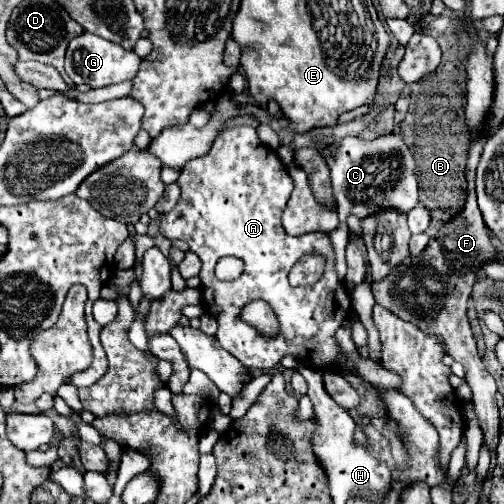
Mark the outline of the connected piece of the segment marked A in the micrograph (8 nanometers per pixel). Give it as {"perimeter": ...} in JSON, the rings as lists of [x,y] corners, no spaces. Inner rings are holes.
{"perimeter":[[[248,125],[224,127],[218,133],[218,137],[214,139],[214,143],[206,155],[190,159],[182,167],[176,183],[182,189],[182,197],[170,213],[160,217],[158,231],[166,239],[186,241],[190,245],[190,251],[194,251],[200,257],[200,261],[202,261],[200,279],[202,279],[202,299],[204,299],[202,305],[204,305],[206,313],[210,313],[218,321],[216,339],[220,341],[220,345],[226,351],[230,351],[246,369],[270,369],[276,363],[280,363],[282,355],[294,353],[300,361],[304,361],[312,367],[318,367],[318,369],[330,369],[332,367],[332,369],[344,371],[346,367],[340,363],[340,347],[334,339],[334,333],[338,331],[340,321],[350,315],[350,313],[346,313],[350,303],[348,303],[346,289],[338,281],[336,271],[334,271],[334,253],[332,253],[330,239],[326,233],[320,233],[320,231],[304,233],[298,237],[292,237],[284,231],[280,219],[282,219],[282,213],[284,213],[286,203],[288,203],[290,193],[292,193],[292,179],[286,171],[286,165],[278,159],[278,155],[270,147],[262,149],[262,143],[258,139],[256,129],[248,127]],[[306,253],[316,253],[316,255],[322,255],[324,259],[328,259],[324,273],[314,285],[292,287],[288,283],[288,273],[294,267],[294,263],[300,261]],[[226,255],[240,257],[246,263],[244,275],[240,275],[236,281],[230,281],[230,283],[222,283],[214,277],[216,261],[220,257],[226,257]],[[340,285],[342,285],[342,301],[340,301],[340,313],[336,313],[336,309],[338,309],[336,289]],[[254,299],[264,299],[274,309],[274,313],[280,321],[280,333],[276,337],[266,339],[254,327],[250,327],[238,319],[240,309]]]}

